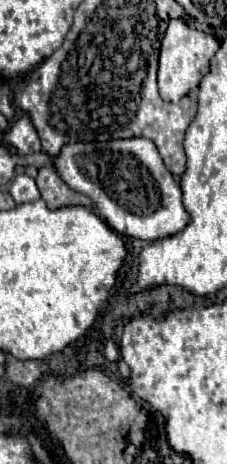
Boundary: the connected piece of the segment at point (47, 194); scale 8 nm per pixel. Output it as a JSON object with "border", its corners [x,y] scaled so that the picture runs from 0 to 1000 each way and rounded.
{"border":[[[185,360],[159,381],[159,399],[185,416],[185,429],[203,433],[211,450],[256,450],[273,442],[379,442],[405,446],[396,425],[308,407],[273,381],[247,373],[238,360]]]}

